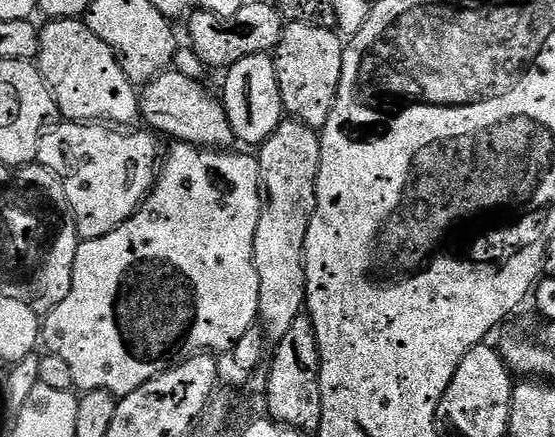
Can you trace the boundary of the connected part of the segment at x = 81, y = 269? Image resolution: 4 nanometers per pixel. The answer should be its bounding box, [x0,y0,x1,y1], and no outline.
[41,143,259,398]

